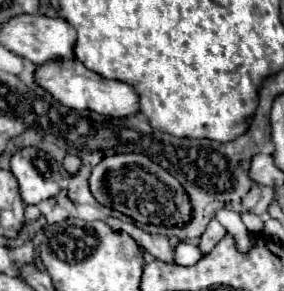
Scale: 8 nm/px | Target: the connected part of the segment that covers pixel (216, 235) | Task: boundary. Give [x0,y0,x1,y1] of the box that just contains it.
[200,218,226,256]

